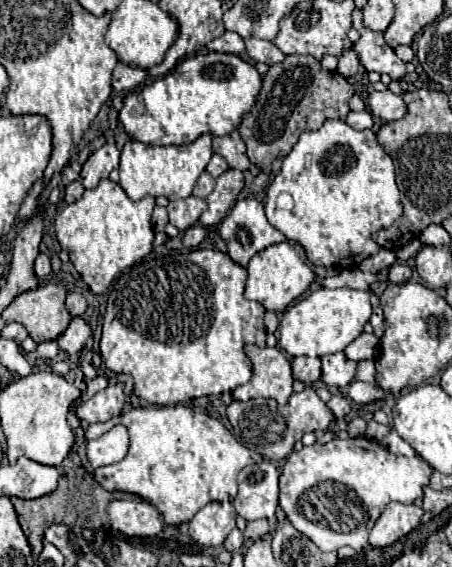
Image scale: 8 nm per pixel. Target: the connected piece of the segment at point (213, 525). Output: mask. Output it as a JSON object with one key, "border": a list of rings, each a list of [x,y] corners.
{"border":[[[210,502],[190,520],[190,536],[204,546],[222,546],[226,536],[236,528],[236,510],[230,502]]]}

